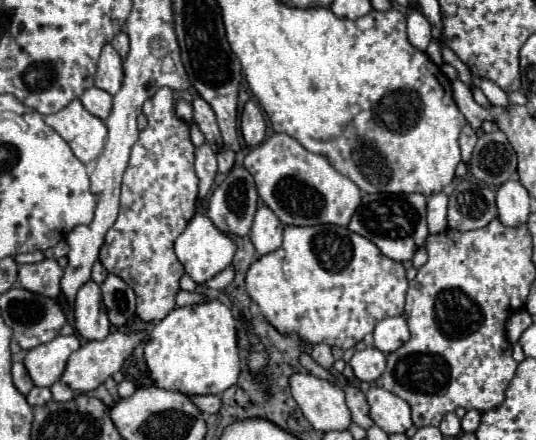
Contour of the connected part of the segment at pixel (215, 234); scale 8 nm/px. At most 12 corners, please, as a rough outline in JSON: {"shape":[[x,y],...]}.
{"shape":[[196,212],[174,250],[202,284],[230,266],[236,244]]}

